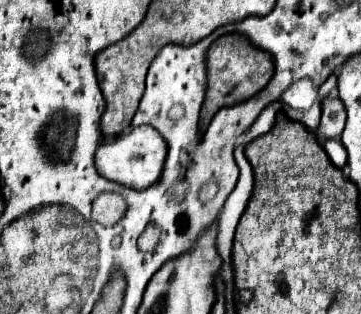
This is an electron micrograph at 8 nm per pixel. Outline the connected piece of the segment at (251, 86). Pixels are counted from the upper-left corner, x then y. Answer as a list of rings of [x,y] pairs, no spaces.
[[[231,33],[231,35],[219,37],[211,45],[209,55],[207,55],[207,97],[201,111],[199,131],[203,133],[207,129],[209,121],[221,107],[229,107],[233,103],[245,101],[253,97],[255,93],[259,93],[269,83],[273,73],[275,73],[273,57],[267,51],[255,47],[245,35]]]

